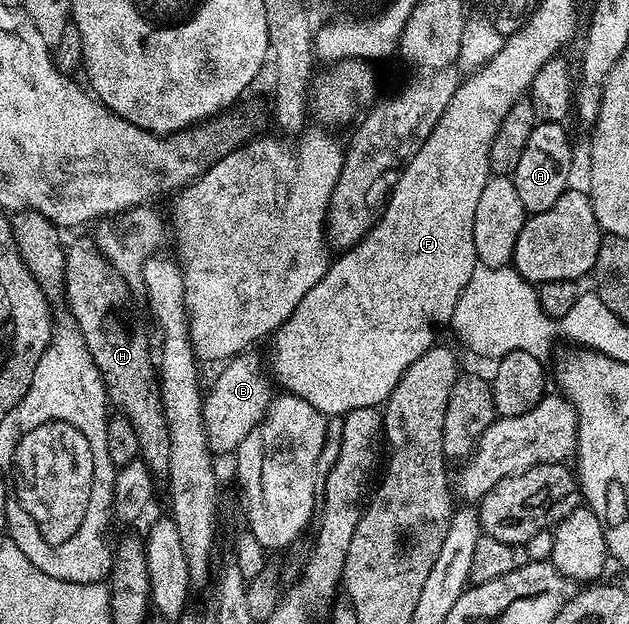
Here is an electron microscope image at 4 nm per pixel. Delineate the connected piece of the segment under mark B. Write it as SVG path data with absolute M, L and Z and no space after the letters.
M243 350L237 356L229 358L224 369L207 390L202 402L202 414L211 452L233 452L254 428L263 422L266 410L273 400L271 380L264 368L264 361L254 353L255 350Z

